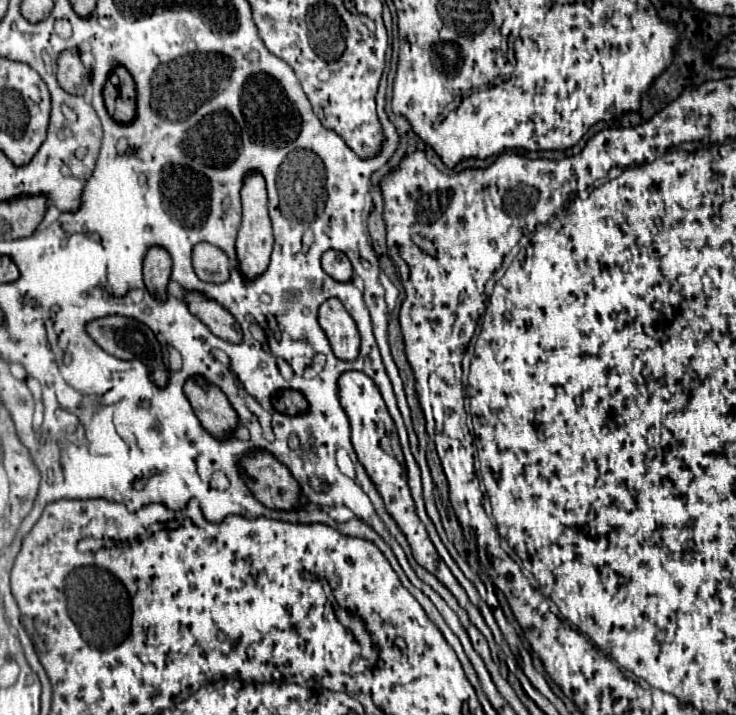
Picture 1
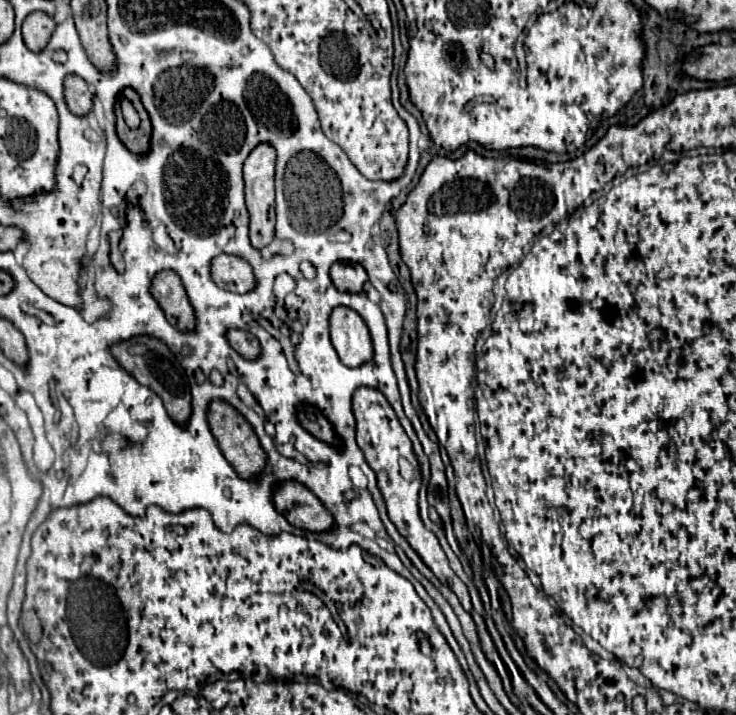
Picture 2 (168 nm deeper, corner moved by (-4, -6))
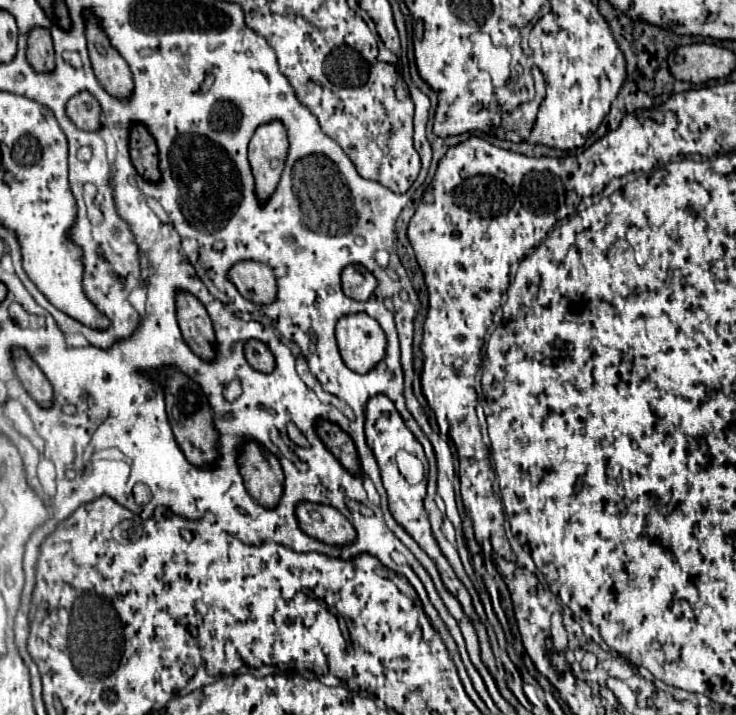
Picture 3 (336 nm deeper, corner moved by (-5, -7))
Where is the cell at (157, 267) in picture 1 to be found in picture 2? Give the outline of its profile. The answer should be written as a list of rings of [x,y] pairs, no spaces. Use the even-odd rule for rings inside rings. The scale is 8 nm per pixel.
[[[160,271],[152,283],[152,295],[166,313],[166,319],[184,333],[194,331],[196,315],[180,277],[174,271]]]

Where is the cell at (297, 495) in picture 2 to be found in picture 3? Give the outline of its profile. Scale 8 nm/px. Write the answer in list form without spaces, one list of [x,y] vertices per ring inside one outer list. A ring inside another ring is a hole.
[[[301,502],[295,508],[295,516],[297,516],[299,528],[307,536],[317,538],[321,542],[345,546],[347,542],[355,540],[355,528],[333,506],[325,506],[325,504],[315,506],[315,504],[309,504],[309,502]]]

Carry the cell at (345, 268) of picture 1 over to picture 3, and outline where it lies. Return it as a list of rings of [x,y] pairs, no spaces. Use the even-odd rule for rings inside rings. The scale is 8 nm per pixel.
[[[361,264],[345,266],[341,274],[341,282],[343,282],[343,294],[359,302],[369,300],[373,296],[373,290],[377,288],[375,276]]]

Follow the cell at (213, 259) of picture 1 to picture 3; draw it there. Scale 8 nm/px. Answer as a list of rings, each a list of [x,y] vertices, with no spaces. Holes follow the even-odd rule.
[[[243,260],[237,262],[227,278],[235,284],[239,294],[255,304],[267,304],[275,300],[275,276],[273,268],[261,262]]]

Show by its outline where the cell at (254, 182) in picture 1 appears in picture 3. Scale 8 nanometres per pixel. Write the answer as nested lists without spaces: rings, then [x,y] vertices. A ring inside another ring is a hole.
[[[281,122],[259,126],[249,142],[249,164],[259,202],[267,202],[279,184],[287,158],[287,132]]]

